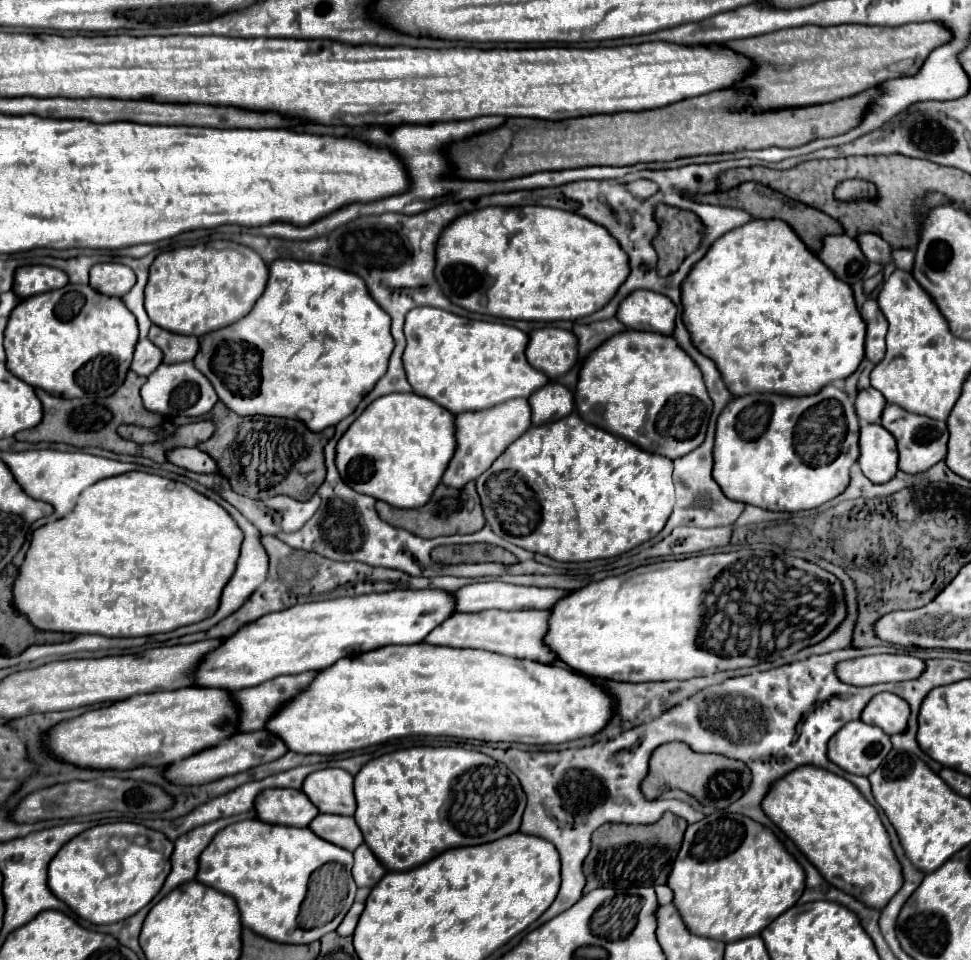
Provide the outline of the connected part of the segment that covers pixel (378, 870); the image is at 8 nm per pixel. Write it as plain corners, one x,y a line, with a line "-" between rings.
366,844
358,846
354,850
354,868
352,868
352,876
358,884
358,888
366,886
366,888
374,888
382,876
386,874
386,868
380,864
380,860
370,852
370,848
366,848

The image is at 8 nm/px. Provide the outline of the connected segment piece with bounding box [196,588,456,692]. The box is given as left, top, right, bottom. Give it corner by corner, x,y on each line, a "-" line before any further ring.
424,588
424,590
390,590
390,592
372,592
362,596
344,596
334,600
322,602
308,602
298,604
294,608
274,612
270,616
262,616
254,624
242,628
242,632
232,634
228,640
220,644
198,670
198,686
212,686
212,688
226,688
226,690
240,690
258,686
274,676
282,674
298,674
310,668
330,668
340,658
352,658
376,648
392,646
392,644
418,644
422,642
436,626
448,620
456,612
456,596
454,592
442,592
440,588

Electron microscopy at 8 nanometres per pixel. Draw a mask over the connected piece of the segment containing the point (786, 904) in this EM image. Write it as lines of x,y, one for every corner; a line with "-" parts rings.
720,810
686,828
682,848
668,878
668,886
674,892
674,906
688,924
688,930
720,942
734,942
762,932
772,920
798,902
804,892
804,882
806,874
802,866
770,828
744,814

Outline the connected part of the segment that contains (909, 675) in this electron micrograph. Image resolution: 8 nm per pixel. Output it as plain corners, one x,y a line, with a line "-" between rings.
878,654
838,664
838,678
854,686
872,686
878,682
902,682
922,676
924,660
910,654

